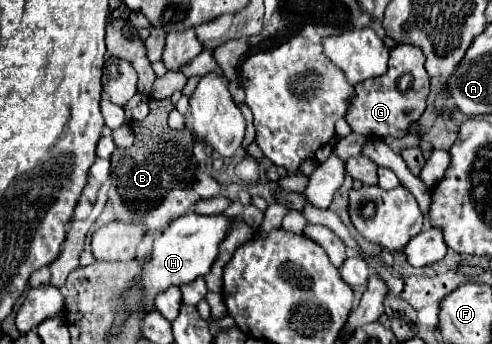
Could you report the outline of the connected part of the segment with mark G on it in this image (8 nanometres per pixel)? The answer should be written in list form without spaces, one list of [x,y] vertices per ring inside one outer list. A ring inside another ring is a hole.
[[[398,44],[390,50],[388,72],[378,78],[368,78],[354,86],[354,96],[348,104],[346,122],[352,132],[360,136],[392,136],[404,138],[410,132],[410,126],[418,122],[426,110],[426,100],[430,94],[430,76],[424,70],[422,50],[410,44]]]

